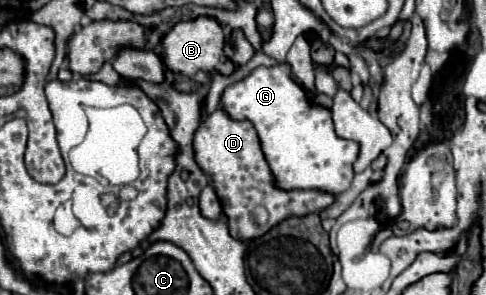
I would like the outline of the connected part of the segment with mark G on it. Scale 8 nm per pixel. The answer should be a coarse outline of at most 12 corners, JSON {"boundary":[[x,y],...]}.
{"boundary":[[286,63],[224,91],[278,187],[342,193],[358,145],[336,137]]}

